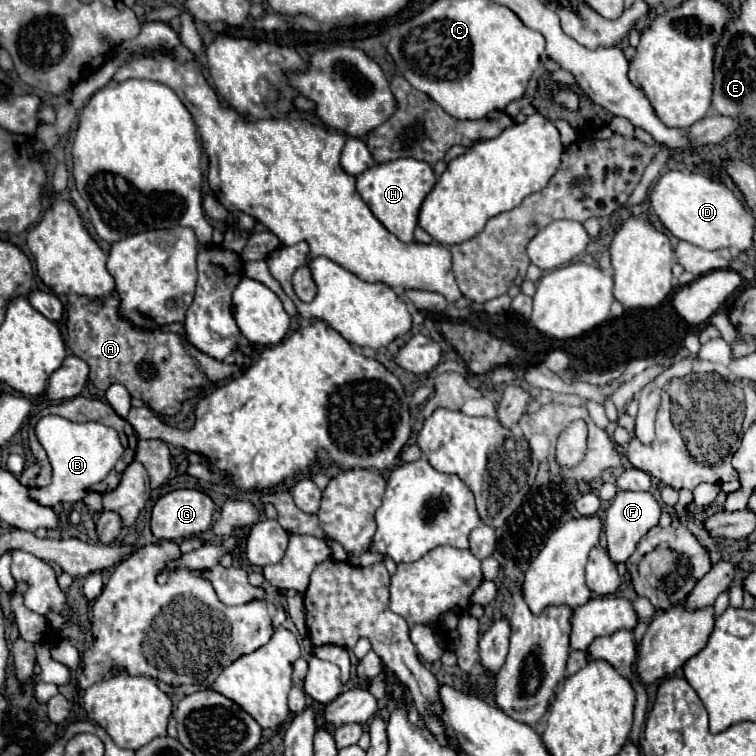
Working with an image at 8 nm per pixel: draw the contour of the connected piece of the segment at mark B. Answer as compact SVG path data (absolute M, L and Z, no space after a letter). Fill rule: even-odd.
M44 416L36 424L36 436L44 446L52 467L52 484L32 488L32 498L44 506L58 502L82 502L90 494L90 486L102 482L123 454L118 432L100 422L72 422L60 416Z

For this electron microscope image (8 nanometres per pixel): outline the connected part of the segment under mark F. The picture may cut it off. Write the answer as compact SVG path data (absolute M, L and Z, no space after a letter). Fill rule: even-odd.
M620 490L612 500L610 500L610 508L606 510L606 538L608 538L608 552L612 556L612 560L616 564L626 562L628 556L634 552L638 540L658 524L660 520L660 512L662 506L658 504L658 500L650 494L650 492L632 492L632 490Z

